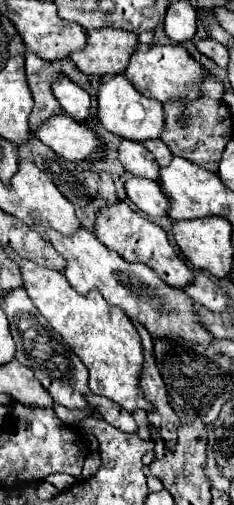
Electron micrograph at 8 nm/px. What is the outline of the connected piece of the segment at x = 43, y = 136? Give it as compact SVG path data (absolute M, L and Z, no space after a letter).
M66 113L50 117L48 121L40 123L32 129L32 133L48 145L56 155L66 157L68 161L82 161L90 159L92 153L100 153L100 141L96 135L78 121L72 121Z

